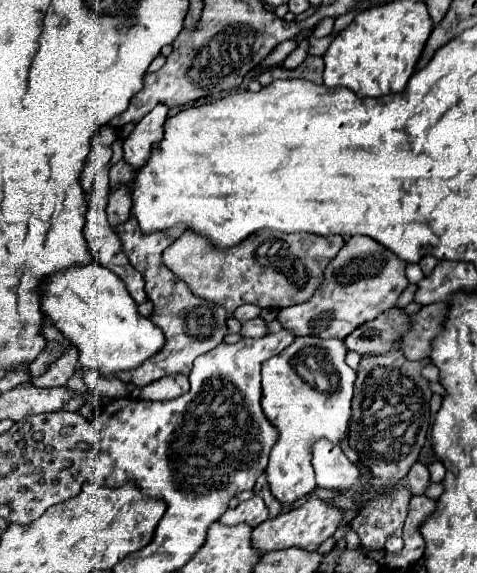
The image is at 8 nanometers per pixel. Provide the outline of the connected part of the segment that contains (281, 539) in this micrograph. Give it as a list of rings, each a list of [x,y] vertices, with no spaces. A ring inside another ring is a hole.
[[[310,498],[300,508],[284,512],[274,520],[266,520],[260,526],[256,526],[252,530],[252,548],[256,548],[258,552],[272,552],[272,550],[284,550],[296,546],[314,552],[326,538],[330,538],[336,532],[340,520],[342,520],[342,512],[338,508],[328,506],[318,498]]]

